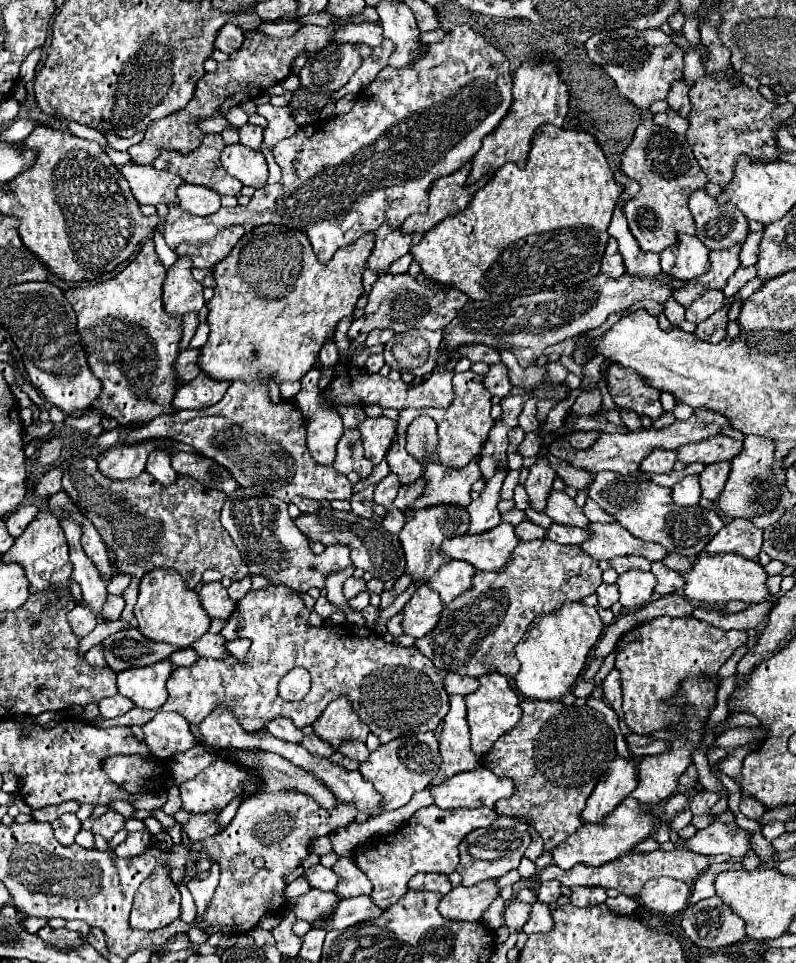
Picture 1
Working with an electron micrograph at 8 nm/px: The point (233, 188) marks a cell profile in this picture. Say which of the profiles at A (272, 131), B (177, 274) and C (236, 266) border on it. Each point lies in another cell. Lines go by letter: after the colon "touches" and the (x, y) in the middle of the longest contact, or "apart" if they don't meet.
A: apart
B: apart
C: apart

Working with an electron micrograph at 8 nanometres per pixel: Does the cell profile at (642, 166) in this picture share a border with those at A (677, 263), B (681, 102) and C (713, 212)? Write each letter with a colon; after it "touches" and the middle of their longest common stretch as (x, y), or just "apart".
A: touches (677, 241)
B: apart
C: touches (690, 210)

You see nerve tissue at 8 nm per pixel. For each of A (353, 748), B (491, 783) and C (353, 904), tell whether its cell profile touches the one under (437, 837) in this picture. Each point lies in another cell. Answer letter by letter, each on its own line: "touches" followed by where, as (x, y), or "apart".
A: apart
B: touches (463, 807)
C: touches (376, 902)

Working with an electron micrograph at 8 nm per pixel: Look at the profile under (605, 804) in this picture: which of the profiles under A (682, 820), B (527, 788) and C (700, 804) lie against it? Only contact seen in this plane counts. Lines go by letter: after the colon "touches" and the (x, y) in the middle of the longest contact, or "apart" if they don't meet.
A: apart
B: touches (593, 789)
C: apart

